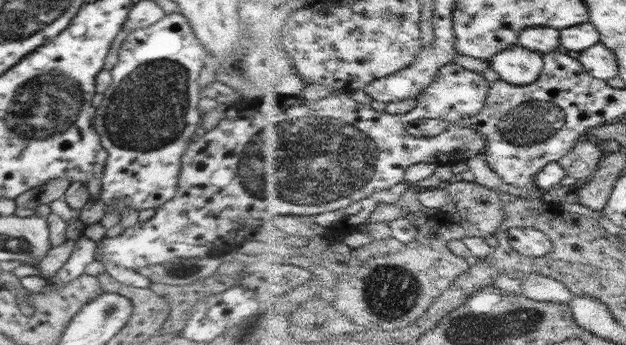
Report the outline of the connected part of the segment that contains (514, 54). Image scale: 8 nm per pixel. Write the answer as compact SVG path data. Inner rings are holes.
M524 44L495 55L492 67L505 79L516 85L532 85L539 81L545 68L545 54Z

